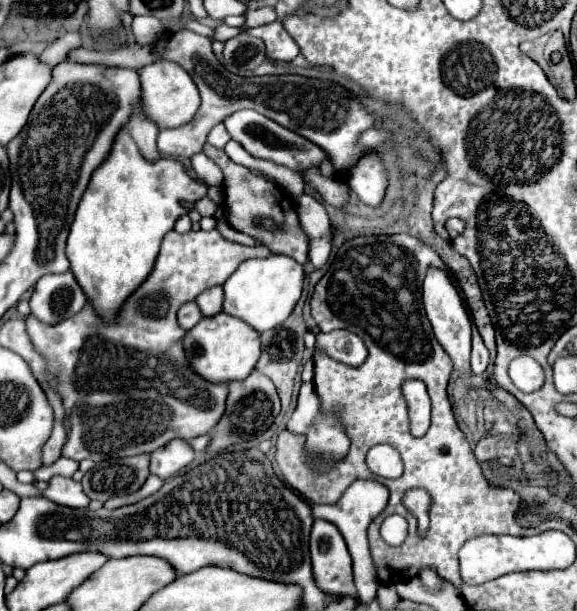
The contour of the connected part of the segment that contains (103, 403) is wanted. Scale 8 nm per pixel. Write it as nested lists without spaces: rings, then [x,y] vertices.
[[[216,229],[188,231],[184,235],[170,231],[162,241],[154,271],[124,303],[118,315],[118,323],[106,325],[94,313],[90,303],[86,303],[80,313],[70,317],[70,321],[62,321],[58,325],[46,327],[40,325],[40,321],[34,321],[34,317],[28,317],[28,335],[38,353],[46,357],[50,373],[58,377],[58,391],[66,405],[66,429],[70,437],[66,449],[62,449],[62,457],[76,461],[128,457],[138,453],[152,453],[176,437],[194,439],[198,435],[210,433],[226,411],[228,383],[210,383],[190,367],[182,347],[186,331],[178,325],[176,313],[178,307],[196,299],[202,291],[214,285],[222,285],[242,261],[266,255],[270,255],[270,249],[266,245],[246,247],[232,243],[226,241]]]

